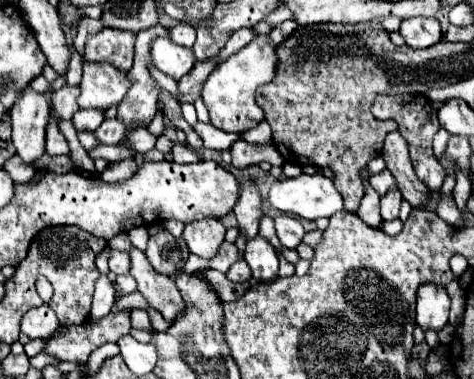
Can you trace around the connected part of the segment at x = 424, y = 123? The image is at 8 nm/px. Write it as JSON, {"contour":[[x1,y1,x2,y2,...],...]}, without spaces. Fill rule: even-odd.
{"contour":[[381,93,377,95,377,99,373,101,373,107,371,107,371,113,373,117,377,119,395,119,397,125,399,125,399,133,403,135,403,139,407,141,409,145,409,155,411,155,411,163,415,167,415,173,417,177,433,191,441,189,443,185,443,179,445,179,445,169,441,167,441,163,437,163,435,155,433,155,433,135,441,129,439,125,439,119,437,119,437,109,431,105,431,101,425,97,425,95,407,95,407,93,401,93,401,95,387,95,387,93]]}

